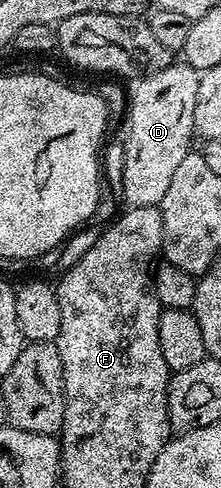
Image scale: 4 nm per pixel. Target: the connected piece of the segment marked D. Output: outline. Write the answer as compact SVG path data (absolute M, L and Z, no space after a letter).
M176 61L169 65L166 69L155 71L153 75L146 75L143 79L135 80L131 84L130 90L127 92L127 110L126 122L128 128L124 131L124 168L120 171L120 191L124 194L125 204L128 207L155 207L160 204L162 197L166 197L166 188L170 186L170 180L174 177L174 173L178 170L178 164L181 163L182 157L186 157L188 152L193 150L194 136L196 135L196 126L194 125L194 104L198 101L198 85L200 84L201 72L195 71L194 68L188 66L183 61Z

